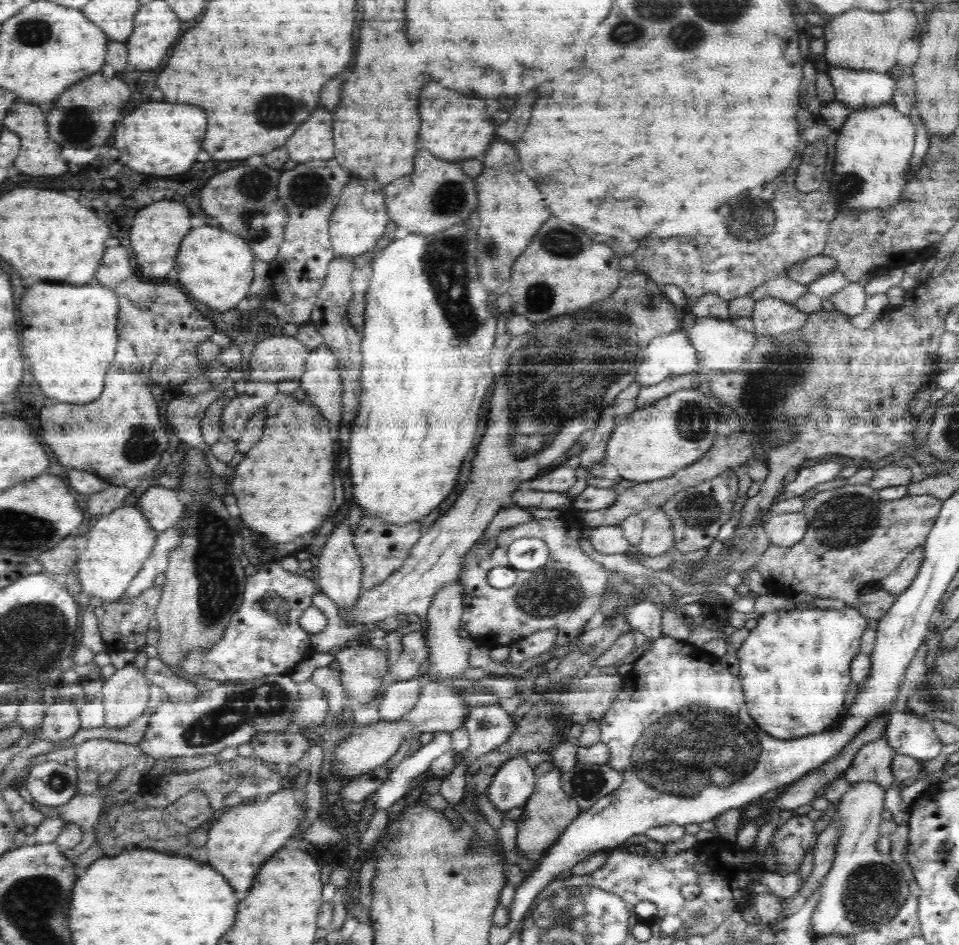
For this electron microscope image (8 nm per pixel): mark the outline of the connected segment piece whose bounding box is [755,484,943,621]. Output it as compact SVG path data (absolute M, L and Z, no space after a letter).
M852 484L809 496L803 506L807 529L800 542L792 546L770 545L757 560L755 569L764 577L770 593L806 592L814 597L843 600L856 608L866 619L880 621L890 611L894 600L890 598L845 598L846 588L859 590L871 582L881 581L892 574L898 565L917 547L924 546L933 522L940 514L942 500L932 495L906 495L899 499L880 498L878 491L869 484Z

